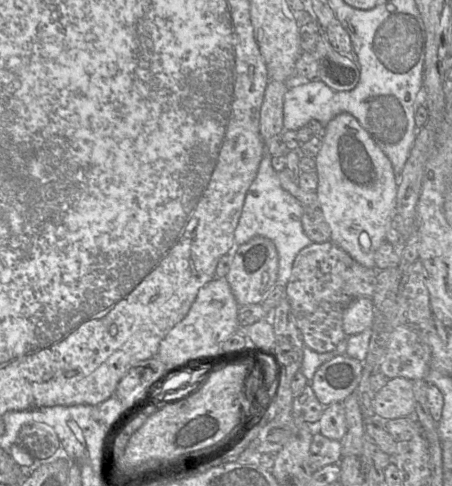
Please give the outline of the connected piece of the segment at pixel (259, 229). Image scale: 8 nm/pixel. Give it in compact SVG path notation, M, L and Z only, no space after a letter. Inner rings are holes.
M265 152L255 179L245 195L242 211L234 230L234 245L242 245L257 236L271 240L278 253L276 284L286 286L296 256L303 248L309 246L312 241L305 234L302 227L302 206L295 197L282 188L278 172L274 170L271 164L272 157L268 152Z

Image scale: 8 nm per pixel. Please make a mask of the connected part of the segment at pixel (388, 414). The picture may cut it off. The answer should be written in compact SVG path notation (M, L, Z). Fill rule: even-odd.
M406 378L389 379L386 385L375 393L373 411L385 421L414 417L413 381Z

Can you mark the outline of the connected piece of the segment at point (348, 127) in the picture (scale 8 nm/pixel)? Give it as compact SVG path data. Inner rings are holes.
M351 114L335 116L325 127L322 146L315 157L318 185L316 194L326 223L330 228L330 241L367 268L375 268L374 255L386 241L386 231L392 212L396 210L398 178L388 157L370 134Z

